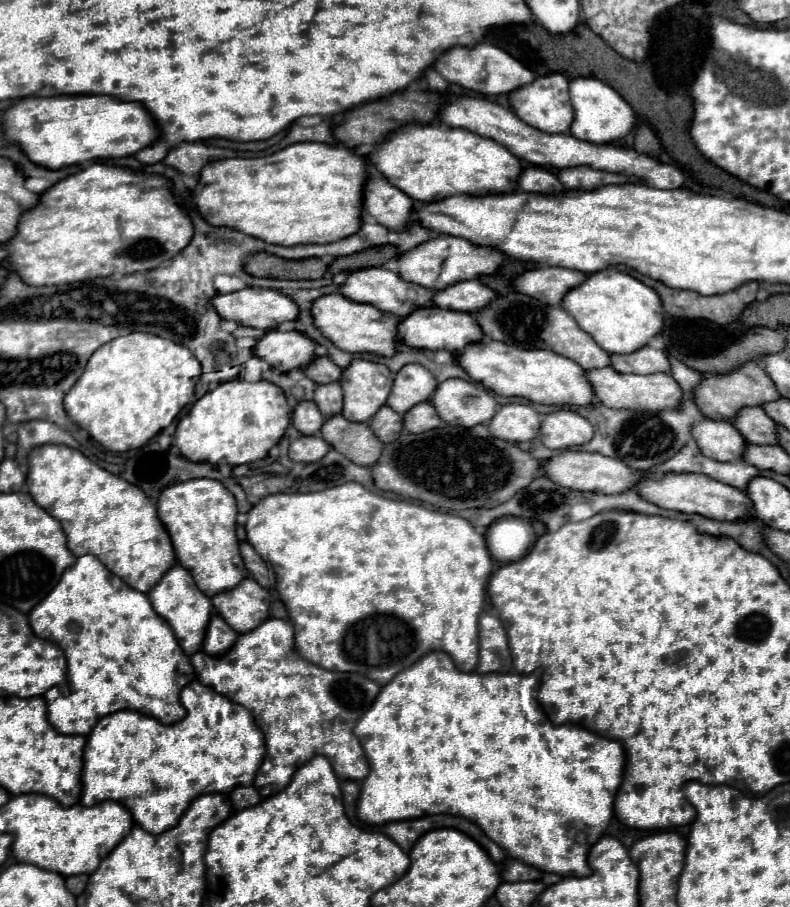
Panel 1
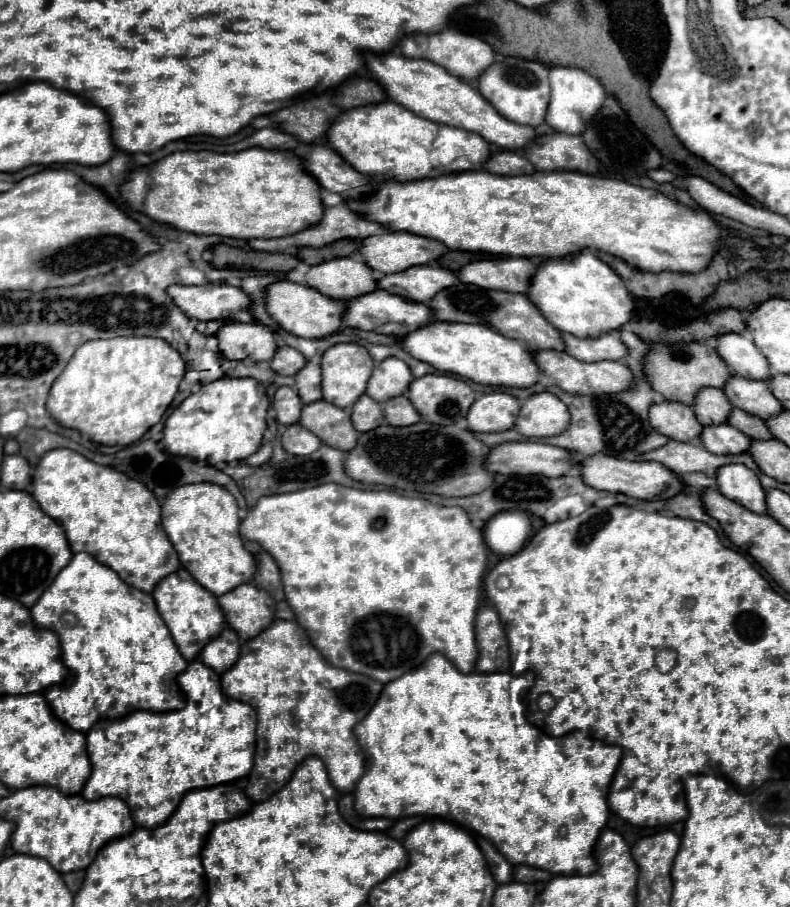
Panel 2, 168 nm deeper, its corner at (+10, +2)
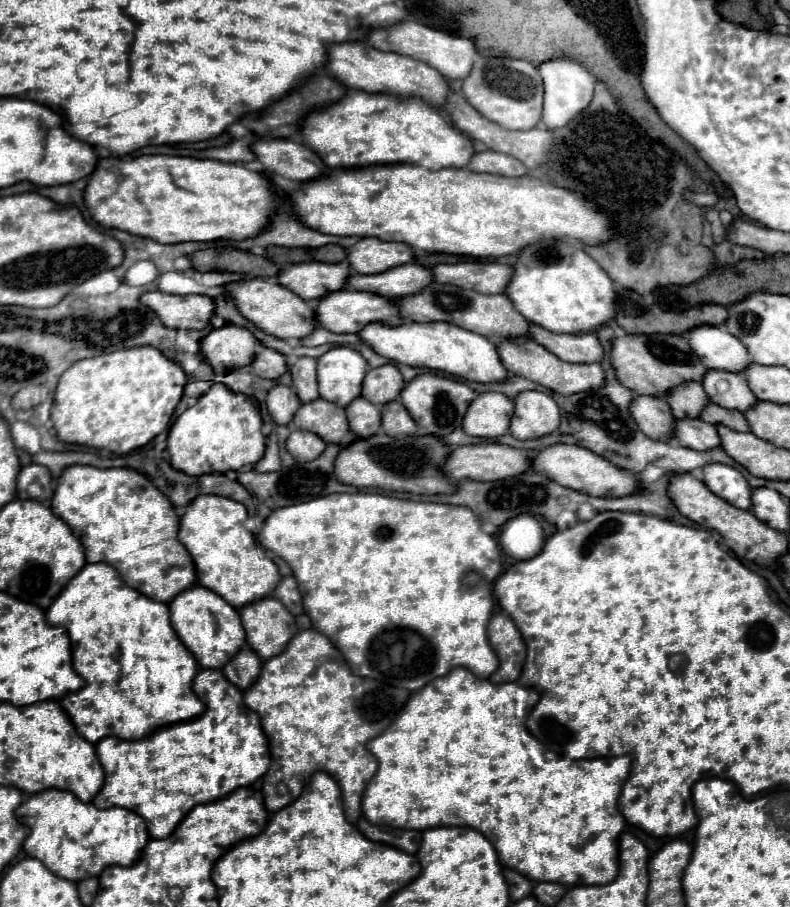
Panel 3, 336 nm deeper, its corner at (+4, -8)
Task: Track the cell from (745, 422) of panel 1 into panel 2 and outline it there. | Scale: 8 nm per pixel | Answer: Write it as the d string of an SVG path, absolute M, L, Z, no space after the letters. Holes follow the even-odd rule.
M704 388L698 392L698 398L696 398L696 404L692 406L692 410L696 412L698 420L704 426L718 426L718 422L728 424L728 418L730 418L730 412L734 410L734 406L726 398L726 394L722 394L722 390Z

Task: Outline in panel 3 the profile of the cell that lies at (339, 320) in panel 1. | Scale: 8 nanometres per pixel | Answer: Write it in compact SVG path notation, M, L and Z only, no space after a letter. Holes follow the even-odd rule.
M242 278L238 282L232 282L224 294L228 294L232 298L232 302L236 304L238 312L250 320L256 328L260 328L266 334L272 334L276 338L294 338L300 340L304 336L308 336L314 328L314 308L312 304L300 300L300 296L296 296L294 292L290 292L288 288L280 286L274 280L264 280L264 278Z

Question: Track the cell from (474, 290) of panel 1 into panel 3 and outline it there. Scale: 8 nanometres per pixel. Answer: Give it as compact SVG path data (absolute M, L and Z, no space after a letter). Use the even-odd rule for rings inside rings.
M412 262L390 268L380 274L350 274L346 280L346 288L374 292L384 298L396 298L420 292L430 282L432 282L430 270Z

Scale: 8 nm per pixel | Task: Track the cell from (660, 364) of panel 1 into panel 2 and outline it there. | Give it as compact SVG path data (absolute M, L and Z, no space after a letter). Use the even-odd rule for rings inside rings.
M612 332L612 334L604 334L600 338L576 338L572 334L562 334L564 342L566 342L566 352L582 362L602 362L602 360L624 360L628 356L628 348L626 344L620 340L620 334Z

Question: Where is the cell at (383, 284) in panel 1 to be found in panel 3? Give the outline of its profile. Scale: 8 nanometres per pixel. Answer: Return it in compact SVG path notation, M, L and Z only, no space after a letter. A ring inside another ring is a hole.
M300 262L282 268L276 280L298 294L302 300L316 300L328 292L342 290L350 276L348 262L326 264L326 262Z

